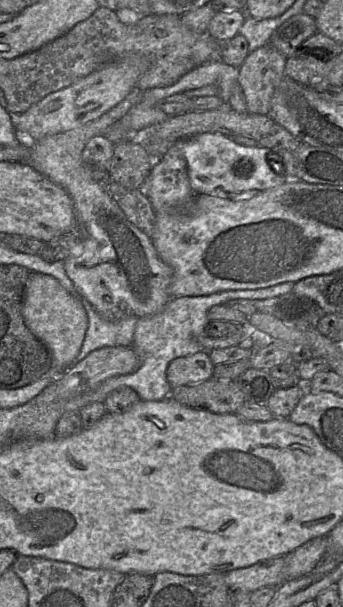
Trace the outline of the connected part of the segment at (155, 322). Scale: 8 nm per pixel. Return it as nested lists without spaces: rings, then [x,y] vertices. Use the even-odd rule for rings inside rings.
[[[285,282],[261,289],[223,291],[204,296],[171,298],[160,312],[141,318],[136,324],[131,347],[139,359],[137,369],[130,374],[109,378],[97,390],[82,394],[77,398],[78,408],[95,401],[104,403],[106,397],[120,387],[133,389],[142,401],[158,401],[168,398],[172,391],[166,377],[169,363],[176,358],[203,351],[201,337],[206,334],[206,326],[209,323],[207,314],[211,307],[223,305],[229,300],[264,300],[285,295],[292,292],[295,283]]]

